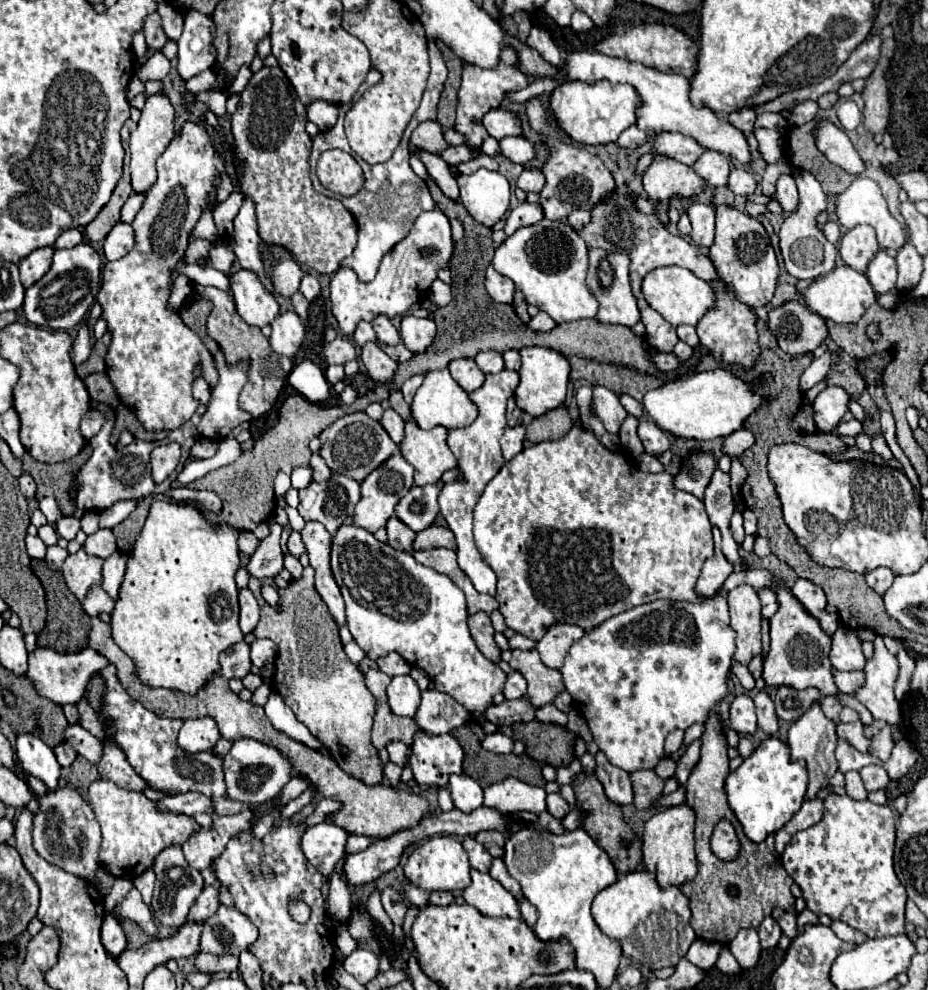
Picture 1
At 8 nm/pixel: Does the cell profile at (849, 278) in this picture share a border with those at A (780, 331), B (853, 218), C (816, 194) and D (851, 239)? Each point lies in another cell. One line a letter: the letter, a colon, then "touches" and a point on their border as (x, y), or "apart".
A: touches (812, 311)
B: apart
C: touches (823, 275)
D: touches (854, 269)

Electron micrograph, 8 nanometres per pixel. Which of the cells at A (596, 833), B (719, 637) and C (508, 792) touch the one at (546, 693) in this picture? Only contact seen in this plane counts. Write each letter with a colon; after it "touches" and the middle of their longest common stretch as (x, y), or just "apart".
A: apart
B: touches (562, 679)
C: apart

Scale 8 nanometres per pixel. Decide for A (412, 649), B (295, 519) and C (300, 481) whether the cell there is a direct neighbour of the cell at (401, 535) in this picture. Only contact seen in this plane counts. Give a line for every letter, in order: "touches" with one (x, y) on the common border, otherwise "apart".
A: touches (397, 549)
B: apart
C: apart

